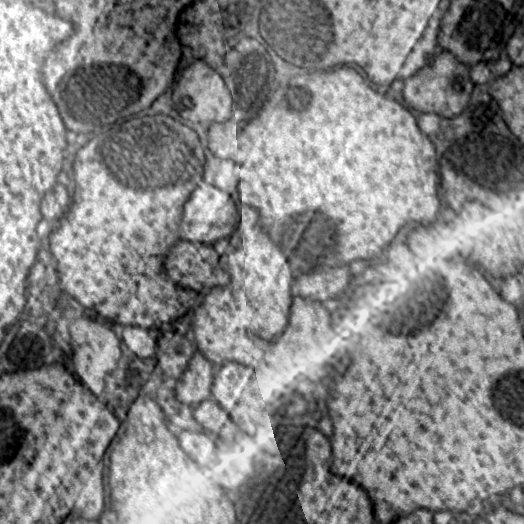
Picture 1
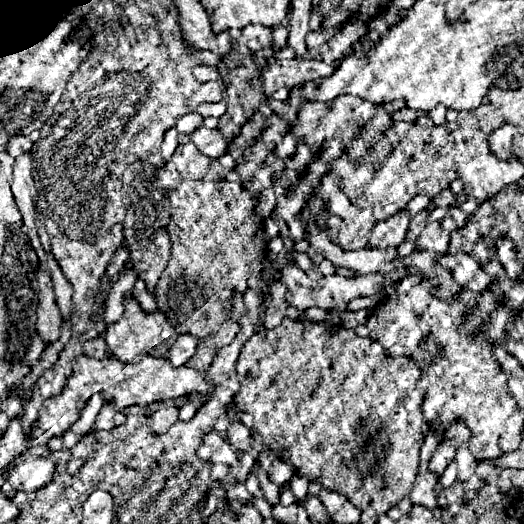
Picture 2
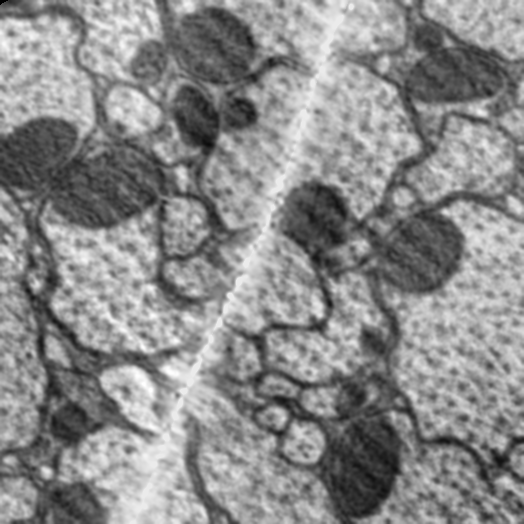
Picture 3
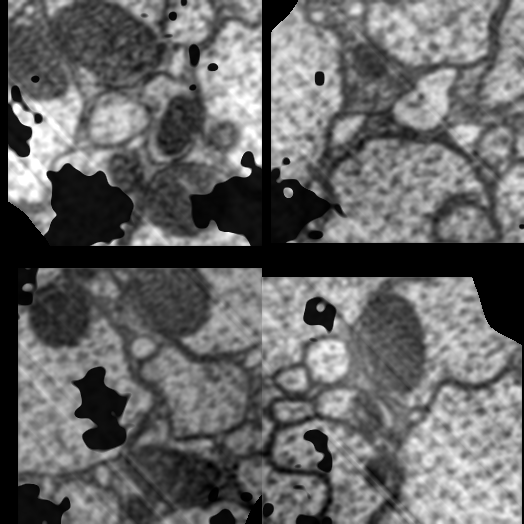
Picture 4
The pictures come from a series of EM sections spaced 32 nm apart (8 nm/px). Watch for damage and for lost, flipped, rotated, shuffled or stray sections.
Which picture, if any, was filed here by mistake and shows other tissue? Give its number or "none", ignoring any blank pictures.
2

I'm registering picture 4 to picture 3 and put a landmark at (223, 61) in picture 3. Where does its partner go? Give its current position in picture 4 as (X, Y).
(199, 184)

